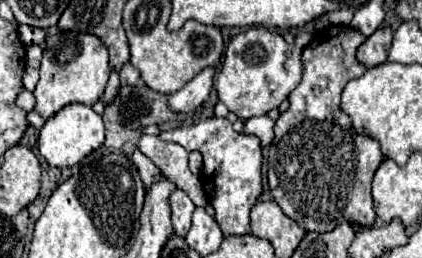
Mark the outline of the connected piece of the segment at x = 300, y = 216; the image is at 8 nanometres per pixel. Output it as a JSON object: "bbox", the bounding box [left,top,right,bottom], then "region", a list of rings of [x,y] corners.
{"bbox":[269,26,385,232],"region":[[[329,26],[329,28],[325,28],[323,32],[319,32],[319,34],[315,34],[313,36],[313,40],[311,40],[311,44],[307,44],[307,48],[303,50],[303,78],[301,78],[301,82],[299,82],[299,86],[289,94],[289,110],[287,112],[283,112],[279,118],[277,118],[277,122],[275,122],[275,140],[273,140],[273,148],[275,150],[269,150],[269,188],[271,188],[271,194],[273,194],[273,198],[275,198],[275,202],[281,206],[281,210],[289,216],[289,218],[293,218],[301,228],[305,228],[305,230],[315,230],[315,232],[327,232],[327,230],[333,230],[337,224],[341,224],[341,222],[351,222],[353,226],[373,226],[373,222],[375,222],[375,208],[373,208],[373,200],[371,200],[371,180],[373,180],[373,174],[375,174],[375,170],[379,168],[379,164],[385,160],[385,156],[381,154],[381,150],[379,150],[379,142],[377,140],[373,140],[373,138],[369,138],[369,136],[365,136],[365,134],[359,134],[359,132],[355,132],[355,130],[351,130],[351,118],[341,110],[341,106],[339,106],[339,102],[341,102],[341,92],[343,92],[343,88],[345,88],[345,84],[349,82],[349,80],[353,80],[353,78],[359,78],[359,76],[363,76],[365,72],[367,72],[367,66],[365,64],[361,64],[359,60],[357,60],[357,50],[359,50],[359,46],[365,42],[367,38],[359,32],[359,30],[355,30],[355,28],[351,28],[351,26]]]}

